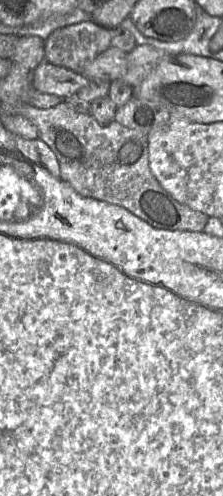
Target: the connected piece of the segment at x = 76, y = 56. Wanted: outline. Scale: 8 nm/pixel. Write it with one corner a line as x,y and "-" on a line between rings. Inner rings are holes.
90,16
79,23
60,27
45,39
45,61
79,73
111,47
112,30
100,26

